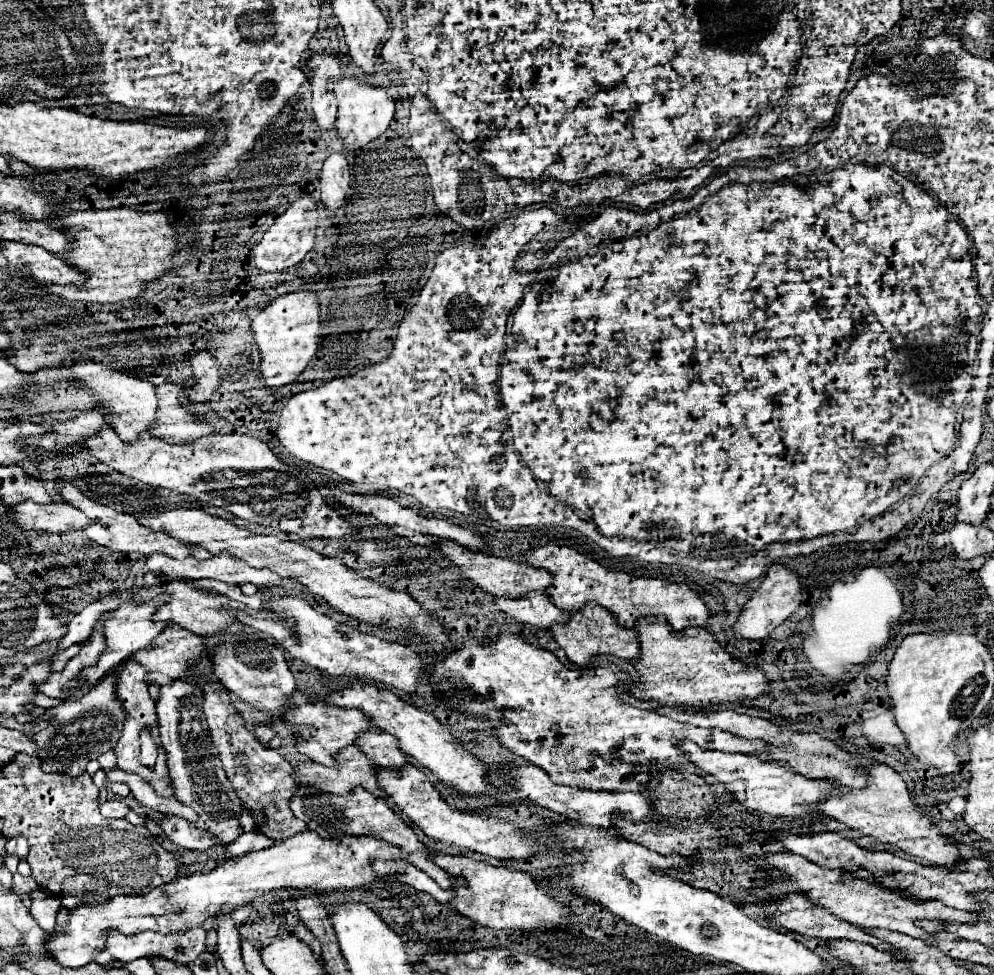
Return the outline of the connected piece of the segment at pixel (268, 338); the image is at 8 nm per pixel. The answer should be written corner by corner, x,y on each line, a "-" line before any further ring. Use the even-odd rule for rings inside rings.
298,289
276,297
268,307
252,317
254,341
262,355
262,377
264,385
278,389
286,383
294,383
308,361
314,357
320,341
320,305
318,291

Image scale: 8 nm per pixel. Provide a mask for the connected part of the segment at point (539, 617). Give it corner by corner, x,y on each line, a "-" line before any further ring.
534,591
520,599
500,597
500,599
496,599
496,603
498,603
500,611
510,615
512,619
534,625
544,631
548,631
554,623
566,625
570,621
570,615
564,613
562,609
558,609
544,591

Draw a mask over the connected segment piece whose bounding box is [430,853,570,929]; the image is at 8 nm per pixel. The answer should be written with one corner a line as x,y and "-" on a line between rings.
432,853
430,859
450,875
462,875
468,879
470,887
458,887
454,899
454,911
494,929
536,929
546,923
560,923
570,917
570,907
550,897
542,885
526,871
512,871
500,865
490,865
484,861
474,861
466,855
446,855

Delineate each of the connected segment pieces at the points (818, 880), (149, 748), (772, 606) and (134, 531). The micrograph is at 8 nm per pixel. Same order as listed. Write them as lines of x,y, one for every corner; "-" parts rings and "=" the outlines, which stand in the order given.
772,853
768,857
768,865
770,867
778,867
782,873
790,875
796,881
796,889
802,891
806,897
810,897
814,903
826,907
826,911
838,915
840,919
846,919
858,927
864,929
892,929
892,931
900,931
906,933
910,937
918,937
918,939
930,939
936,937
924,929
920,929
916,925
916,921
922,919
936,919
942,923
976,923
978,915
968,913
968,911
958,911
952,909
948,905
944,905
942,901
926,901
926,903
914,903
910,899
904,899
892,891
884,891
878,885
864,885
864,881
836,881
834,883
834,875
830,873
830,869
820,869
818,865
810,863
808,859
794,855
794,853
=
142,731
142,735
140,735
140,743
142,743
142,747
140,747
140,749
142,749
142,753
140,753
142,763
154,767
158,749
156,749
156,743
150,739
150,733
148,733
148,731
=
772,565
760,585
760,589
744,605
744,611
734,625
734,633
742,639
764,639
768,637
782,621
786,621
802,603
802,583
796,571
786,565
=
60,483
58,485
64,501
68,503
74,503
74,507
78,507
80,511
84,511
90,519
98,519
98,523
90,525
84,529
86,537
96,541
98,545
104,545
108,549
114,549
114,551
122,551
122,553
136,553
136,555
152,555
152,553
164,553
164,555
170,555
174,559
186,559
192,555
192,547
196,545
184,545
180,543
178,539
170,537
166,531
154,531
150,527
144,527
140,525
132,515
126,515
126,513
118,513
110,507
104,507
104,505
98,505
94,503
92,499
84,497
72,483

